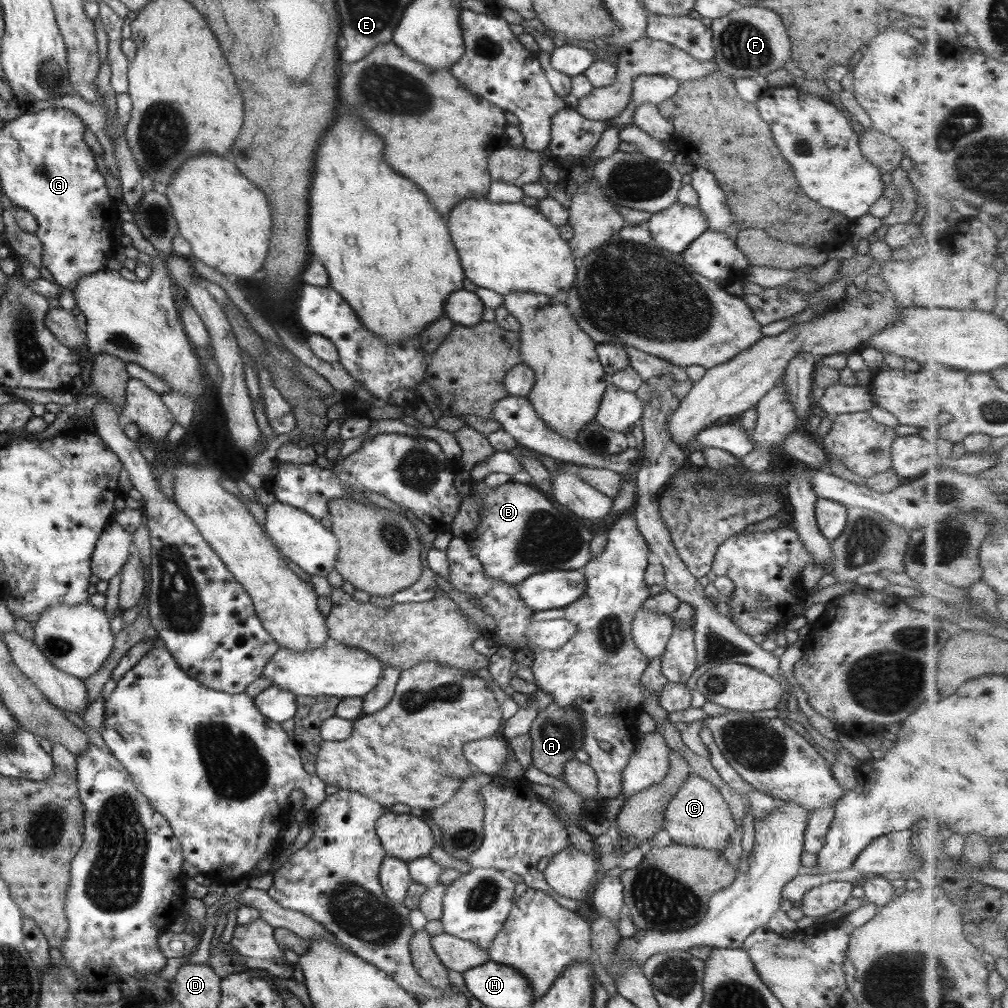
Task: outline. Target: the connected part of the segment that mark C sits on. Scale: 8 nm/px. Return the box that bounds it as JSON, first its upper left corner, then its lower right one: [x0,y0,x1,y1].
[662,774,735,854]

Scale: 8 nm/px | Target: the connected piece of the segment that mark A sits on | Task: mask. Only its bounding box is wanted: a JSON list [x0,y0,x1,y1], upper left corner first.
[528,704,583,778]

